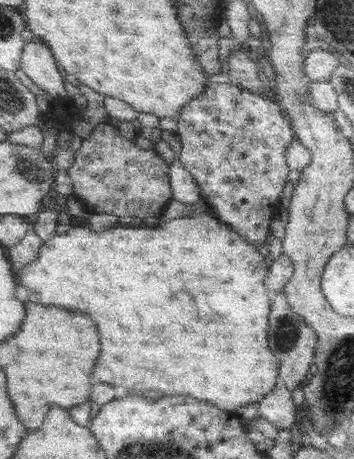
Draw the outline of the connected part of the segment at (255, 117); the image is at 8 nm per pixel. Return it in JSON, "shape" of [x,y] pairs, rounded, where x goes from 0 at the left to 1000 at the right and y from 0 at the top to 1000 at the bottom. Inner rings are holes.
{"shape":[[[655,176],[650,181],[610,181],[590,179],[585,190],[579,190],[579,203],[568,211],[542,218],[520,235],[514,251],[500,259],[503,264],[503,285],[500,294],[514,307],[514,338],[506,346],[514,351],[517,362],[545,379],[556,390],[556,397],[568,403],[573,412],[579,436],[590,440],[599,458],[607,462],[627,481],[647,486],[669,508],[692,516],[709,532],[720,536],[754,532],[754,516],[768,508],[766,492],[771,492],[771,479],[782,477],[788,464],[805,453],[794,442],[794,427],[811,410],[811,397],[816,397],[816,379],[822,379],[825,359],[814,351],[814,327],[816,316],[825,316],[842,301],[836,281],[825,277],[825,264],[816,251],[805,244],[805,237],[794,224],[780,214],[766,214],[757,207],[718,203],[712,196],[692,194],[678,183]]]}

